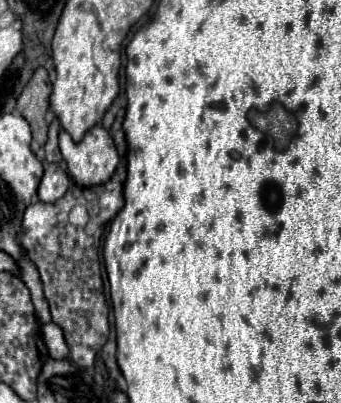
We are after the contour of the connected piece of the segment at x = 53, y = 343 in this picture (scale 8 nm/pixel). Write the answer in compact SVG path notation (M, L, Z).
M45 323L43 325L43 339L45 339L49 355L53 359L65 359L67 357L69 349L67 349L67 343L65 343L61 327L57 327L55 323Z

